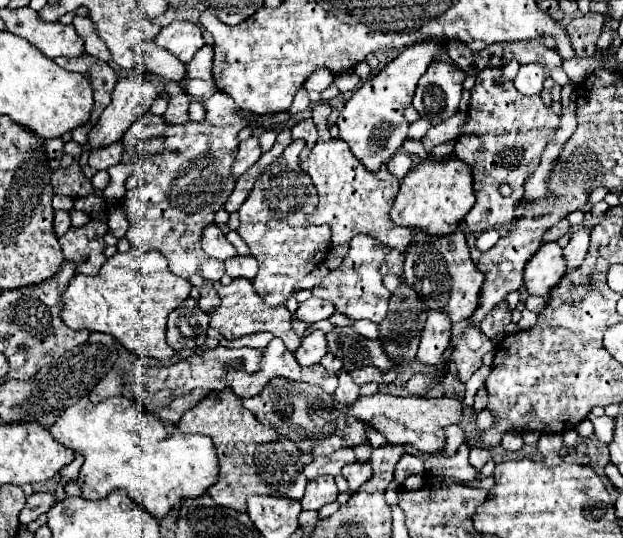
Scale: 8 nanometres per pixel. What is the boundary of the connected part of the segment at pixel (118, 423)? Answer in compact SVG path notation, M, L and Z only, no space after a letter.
M124 396L106 398L100 404L90 404L88 398L82 398L78 404L70 406L58 416L58 420L50 428L50 434L66 448L72 448L84 456L84 466L78 476L78 484L82 486L84 498L98 500L120 488L128 492L130 498L140 500L156 518L168 516L170 510L176 508L182 500L204 496L208 488L218 482L220 476L218 454L214 452L214 442L208 436L182 434L174 424L168 424L158 416L142 410L140 404Z

